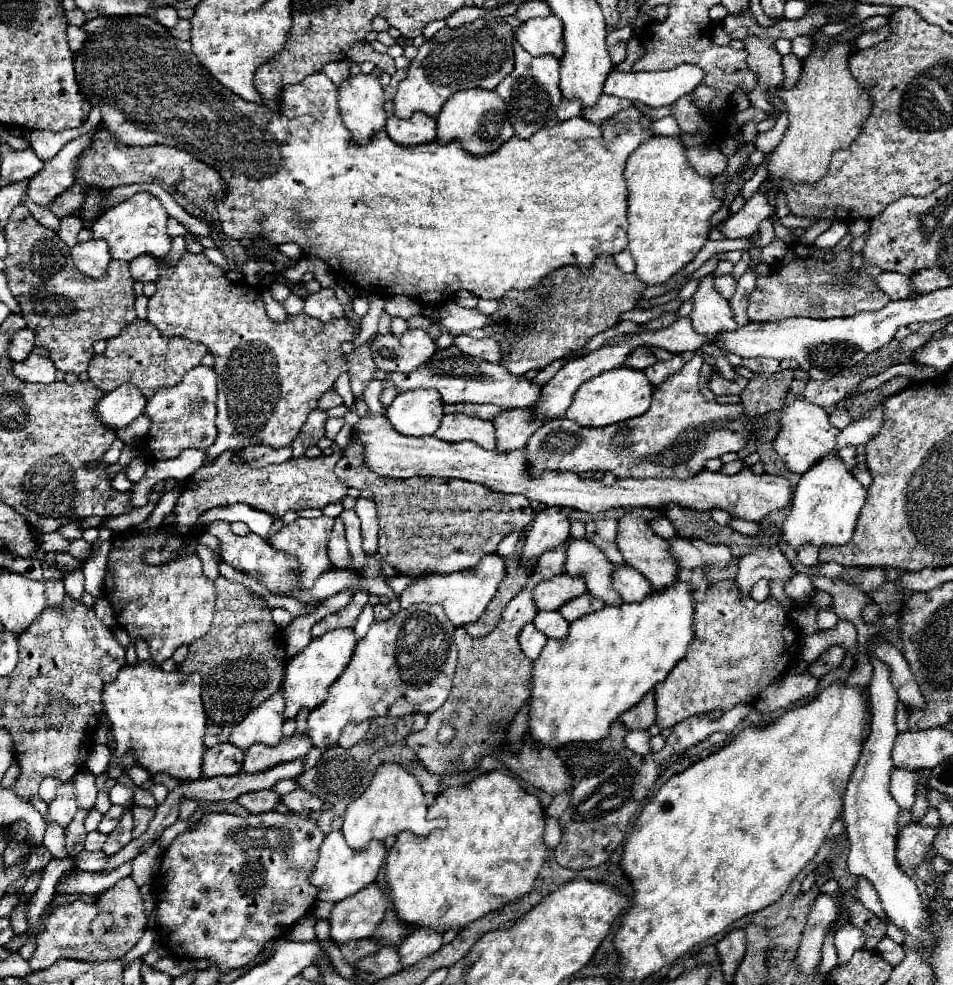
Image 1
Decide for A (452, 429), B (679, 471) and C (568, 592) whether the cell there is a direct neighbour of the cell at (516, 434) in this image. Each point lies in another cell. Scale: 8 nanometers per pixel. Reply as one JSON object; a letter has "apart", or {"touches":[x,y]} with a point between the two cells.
{"A":{"touches":[494,434]},"B":{"touches":[532,435]},"C":"apart"}

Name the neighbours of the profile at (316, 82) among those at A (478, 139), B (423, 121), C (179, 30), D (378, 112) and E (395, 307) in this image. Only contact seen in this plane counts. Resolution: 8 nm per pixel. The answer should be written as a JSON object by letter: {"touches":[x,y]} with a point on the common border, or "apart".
{"A":{"touches":[469,151]},"B":{"touches":[405,145]},"C":{"touches":[177,37]},"D":{"touches":[346,127]},"E":{"touches":[404,296]}}

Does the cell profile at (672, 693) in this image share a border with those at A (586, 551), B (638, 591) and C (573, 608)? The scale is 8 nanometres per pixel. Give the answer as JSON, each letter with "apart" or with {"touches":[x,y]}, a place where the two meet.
{"A":"apart","B":"apart","C":"apart"}

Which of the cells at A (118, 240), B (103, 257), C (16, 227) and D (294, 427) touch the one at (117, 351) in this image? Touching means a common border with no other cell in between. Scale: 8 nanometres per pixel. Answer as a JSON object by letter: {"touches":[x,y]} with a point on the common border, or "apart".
{"A":"apart","B":"apart","C":{"touches":[121,329]},"D":{"touches":[177,335]}}

